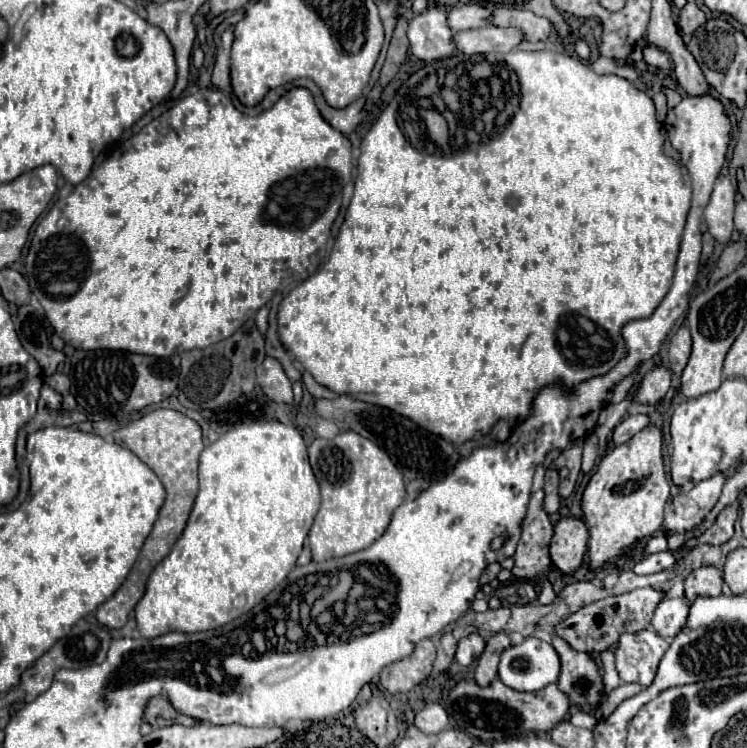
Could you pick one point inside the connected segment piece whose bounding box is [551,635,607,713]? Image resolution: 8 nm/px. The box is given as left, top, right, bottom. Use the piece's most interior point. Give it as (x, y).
(580, 680)

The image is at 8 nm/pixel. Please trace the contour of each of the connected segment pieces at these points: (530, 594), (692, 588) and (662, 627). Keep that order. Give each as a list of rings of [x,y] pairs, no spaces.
[[[511,581],[505,587],[497,589],[497,597],[509,601],[511,605],[531,605],[537,601],[537,589],[531,581]]]
[[[703,565],[695,569],[687,579],[685,579],[685,595],[689,601],[693,601],[699,595],[721,595],[723,587],[723,571],[711,565]]]
[[[665,597],[659,601],[653,613],[651,625],[663,639],[673,639],[685,627],[687,611],[689,611],[689,603],[685,597],[679,597],[679,599]]]

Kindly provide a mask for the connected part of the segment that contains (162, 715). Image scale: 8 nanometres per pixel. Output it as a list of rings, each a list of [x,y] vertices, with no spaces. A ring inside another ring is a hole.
[[[159,695],[159,697],[153,697],[149,701],[149,707],[147,707],[143,719],[147,723],[151,723],[153,727],[165,727],[165,725],[179,721],[179,713],[173,709],[173,705],[169,703],[167,697]]]

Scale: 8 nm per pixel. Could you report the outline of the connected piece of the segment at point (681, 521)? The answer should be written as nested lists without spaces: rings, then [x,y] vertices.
[[[719,473],[711,479],[697,483],[689,493],[679,493],[677,497],[673,497],[665,509],[663,531],[667,535],[677,535],[677,533],[687,533],[693,527],[701,525],[703,519],[715,507],[723,485],[725,485],[725,475]]]

